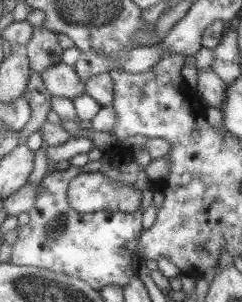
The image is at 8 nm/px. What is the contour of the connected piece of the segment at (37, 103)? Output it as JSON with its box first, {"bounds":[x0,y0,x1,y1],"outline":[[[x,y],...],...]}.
{"bounds":[17,68,51,142],"outline":[[[28,68],[28,80],[22,97],[28,102],[31,110],[30,118],[24,127],[17,132],[21,142],[27,139],[30,134],[38,131],[46,120],[50,110],[51,94],[44,89],[43,81],[37,72]]]}

